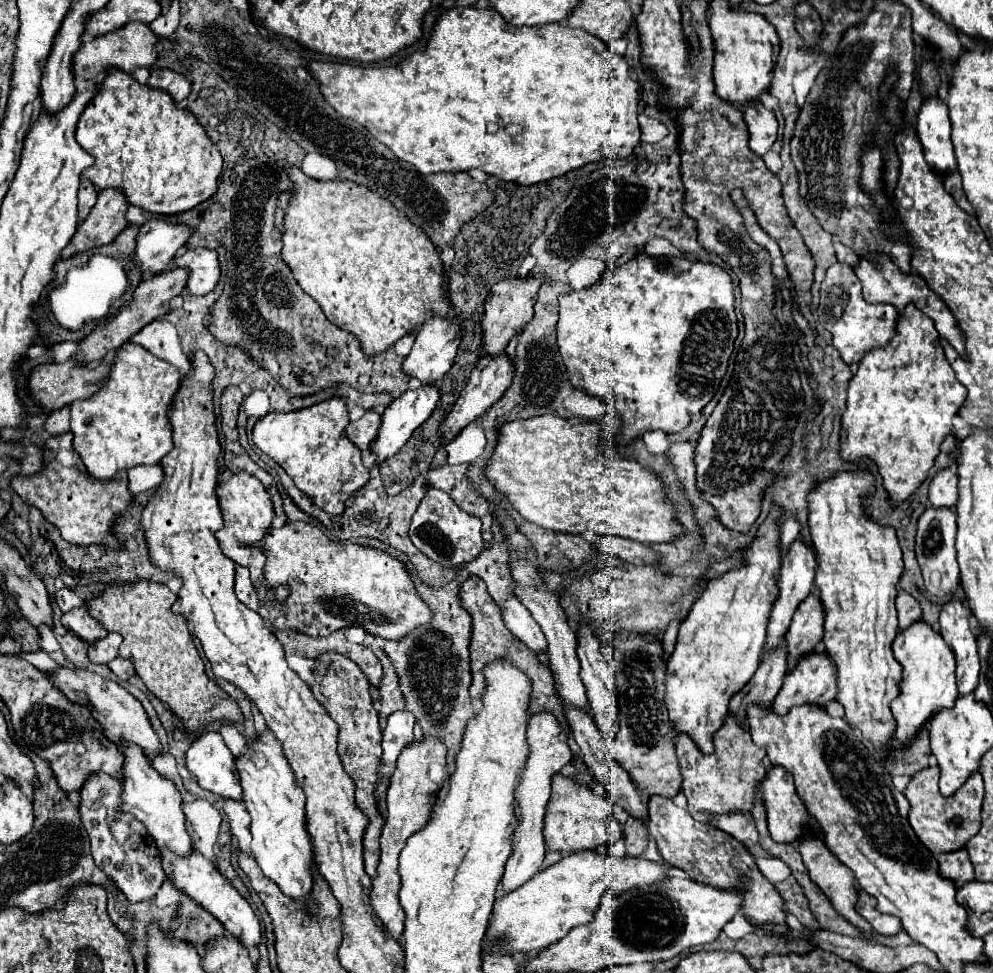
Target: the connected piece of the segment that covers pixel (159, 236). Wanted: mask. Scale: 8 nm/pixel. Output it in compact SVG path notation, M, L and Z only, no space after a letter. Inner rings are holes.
M149 219L139 229L135 263L145 275L155 275L169 269L175 253L191 237L189 227L183 223L169 223L165 219Z

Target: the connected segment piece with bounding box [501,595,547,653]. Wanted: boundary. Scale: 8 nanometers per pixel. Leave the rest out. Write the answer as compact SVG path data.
M509 595L505 599L505 603L501 605L501 611L503 611L503 621L507 629L511 629L511 633L517 639L521 639L533 653L539 653L547 647L541 627L535 623L527 607L523 607L523 603L515 595Z

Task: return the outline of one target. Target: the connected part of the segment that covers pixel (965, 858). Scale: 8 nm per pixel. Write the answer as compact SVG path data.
M959 849L953 853L941 853L937 857L937 861L939 861L941 875L947 879L955 879L957 889L975 879L973 867L971 867L971 861L969 861L969 855L965 849Z

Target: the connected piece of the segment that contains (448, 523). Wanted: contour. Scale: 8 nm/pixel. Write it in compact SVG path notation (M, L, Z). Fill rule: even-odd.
M431 489L423 497L421 505L417 507L413 515L413 523L409 529L409 537L413 545L425 553L429 559L441 563L443 567L459 567L463 563L469 563L483 551L483 539L481 539L481 521L463 509L455 507L455 501L445 491Z

